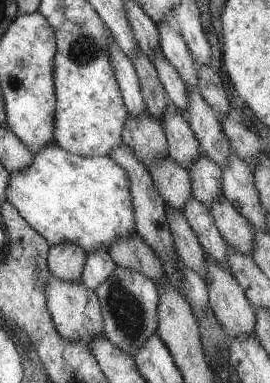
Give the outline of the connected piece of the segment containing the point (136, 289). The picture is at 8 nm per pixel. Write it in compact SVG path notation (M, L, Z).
M116 266L112 275L95 291L101 303L103 315L103 334L106 339L116 345L120 351L128 355L136 355L144 341L154 335L158 329L159 295L157 285L142 273Z

